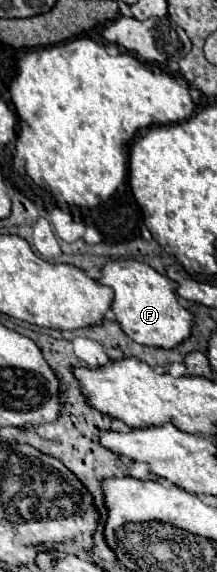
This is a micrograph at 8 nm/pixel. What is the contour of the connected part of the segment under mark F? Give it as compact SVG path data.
M113 260L103 266L103 276L99 284L113 288L115 298L111 310L117 316L123 332L143 346L157 346L157 348L175 348L185 338L189 338L193 328L193 314L183 308L177 300L177 284L153 270L149 264L137 260Z

